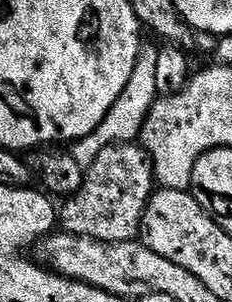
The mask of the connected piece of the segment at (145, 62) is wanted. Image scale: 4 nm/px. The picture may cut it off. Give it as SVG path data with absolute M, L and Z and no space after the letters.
M151 42L144 44L139 52L137 65L133 69L133 77L129 85L122 91L122 95L115 102L115 106L106 115L105 120L97 130L81 140L78 140L71 149L74 160L86 171L97 161L97 157L107 149L134 142L143 132L144 121L148 117L156 100L159 98L160 89L157 83L157 70L162 48Z

